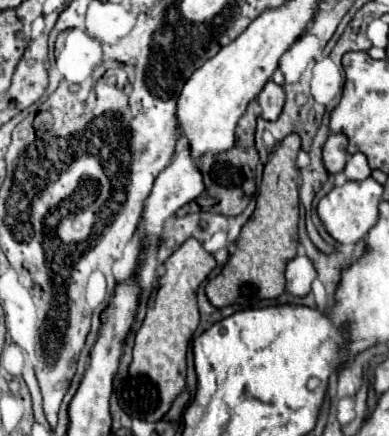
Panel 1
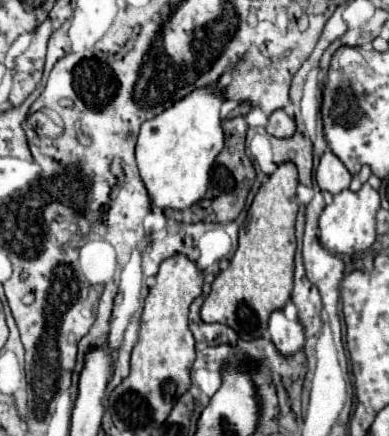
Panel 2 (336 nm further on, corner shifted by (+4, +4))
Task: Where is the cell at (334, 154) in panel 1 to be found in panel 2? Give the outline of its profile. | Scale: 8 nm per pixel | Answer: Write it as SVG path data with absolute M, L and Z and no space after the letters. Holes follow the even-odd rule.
M324 151L320 165L316 169L316 183L320 185L320 189L336 195L350 185L350 179L352 175L344 167L344 163L332 151Z

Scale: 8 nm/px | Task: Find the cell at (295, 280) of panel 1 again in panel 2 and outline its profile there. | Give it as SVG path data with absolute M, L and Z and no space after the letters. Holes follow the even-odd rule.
M282 309L270 315L270 337L282 355L292 355L304 345L304 325L300 319L286 319Z

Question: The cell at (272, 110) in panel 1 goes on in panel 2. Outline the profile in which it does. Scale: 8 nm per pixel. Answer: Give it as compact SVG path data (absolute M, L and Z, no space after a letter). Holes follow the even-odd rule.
M276 109L270 117L268 117L268 125L266 131L274 137L290 137L296 131L296 123L294 119L284 111L284 109Z

